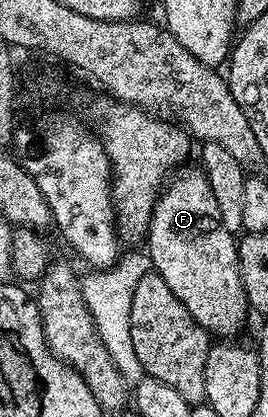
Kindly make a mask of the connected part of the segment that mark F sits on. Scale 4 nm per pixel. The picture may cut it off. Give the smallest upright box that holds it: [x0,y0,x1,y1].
[147,169,251,337]

